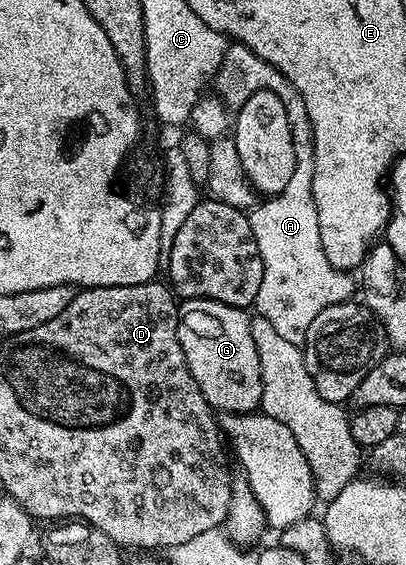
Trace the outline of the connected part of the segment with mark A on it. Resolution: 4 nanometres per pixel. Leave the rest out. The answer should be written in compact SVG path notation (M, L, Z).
M231 43L214 77L214 90L218 98L229 111L236 112L245 104L246 98L259 89L270 89L283 98L294 145L294 173L286 190L277 196L267 197L247 213L258 242L258 254L264 263L262 286L258 286L254 308L287 342L300 346L306 338L306 330L310 330L310 322L314 322L314 318L318 318L326 306L347 304L355 297L352 296L355 292L357 295L358 280L351 271L334 267L330 258L326 258L326 250L322 250L322 238L318 234L318 210L314 206L312 193L314 146L306 102L302 102L302 96L298 90L294 90L294 84L288 82L280 71L274 70L244 44Z

